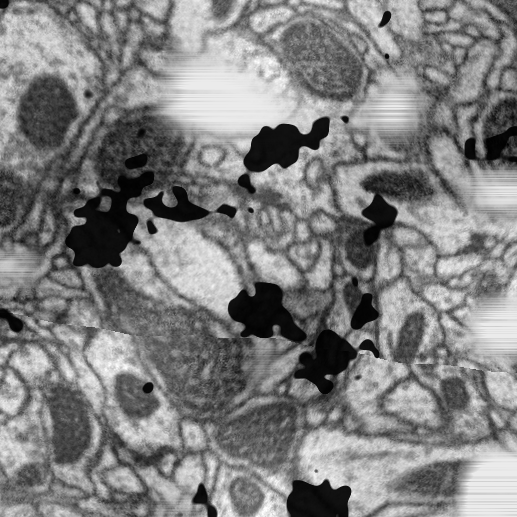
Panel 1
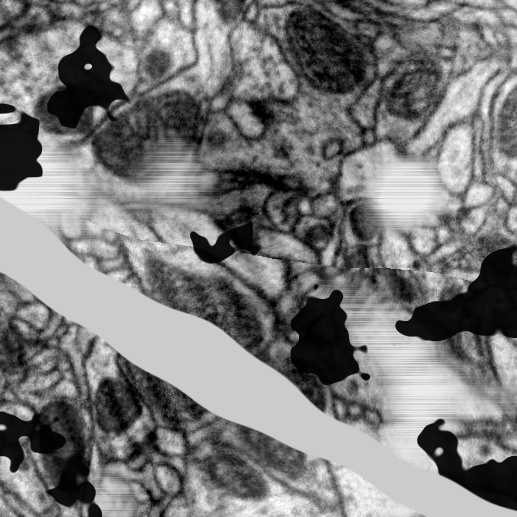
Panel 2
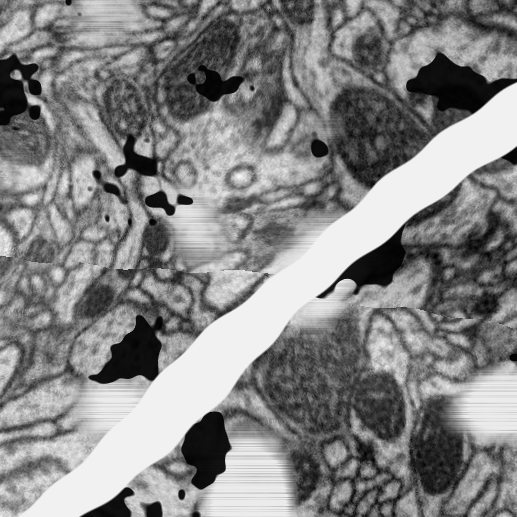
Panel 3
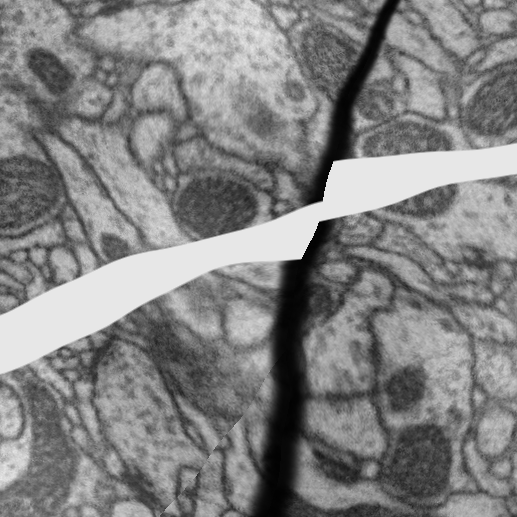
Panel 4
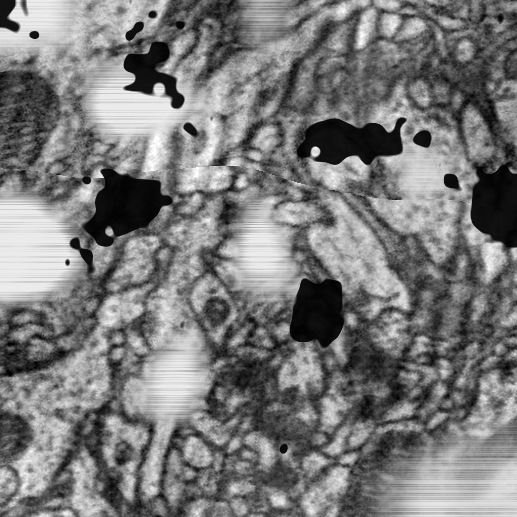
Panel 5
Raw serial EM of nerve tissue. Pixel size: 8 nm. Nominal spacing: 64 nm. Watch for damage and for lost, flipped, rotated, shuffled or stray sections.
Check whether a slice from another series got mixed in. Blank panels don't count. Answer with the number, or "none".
5

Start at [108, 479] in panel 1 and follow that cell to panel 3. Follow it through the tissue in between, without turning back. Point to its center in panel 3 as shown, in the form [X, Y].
[391, 490]

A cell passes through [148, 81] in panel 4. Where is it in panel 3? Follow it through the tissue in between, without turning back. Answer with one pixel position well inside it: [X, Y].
[359, 42]

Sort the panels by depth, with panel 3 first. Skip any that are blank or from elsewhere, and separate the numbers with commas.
3, 2, 1, 4

